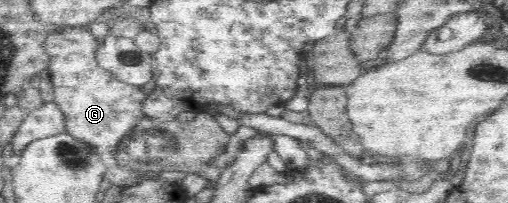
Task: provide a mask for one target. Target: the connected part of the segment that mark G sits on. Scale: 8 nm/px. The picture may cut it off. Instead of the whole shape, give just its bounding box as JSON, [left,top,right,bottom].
[45,26,148,157]

